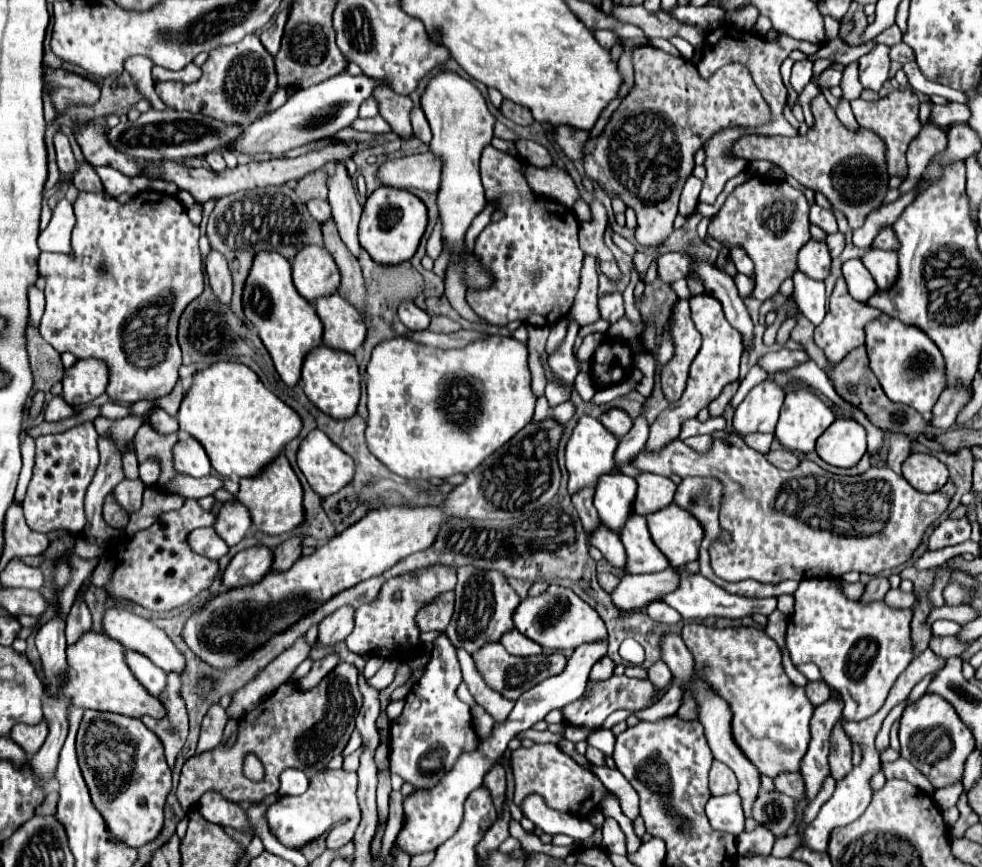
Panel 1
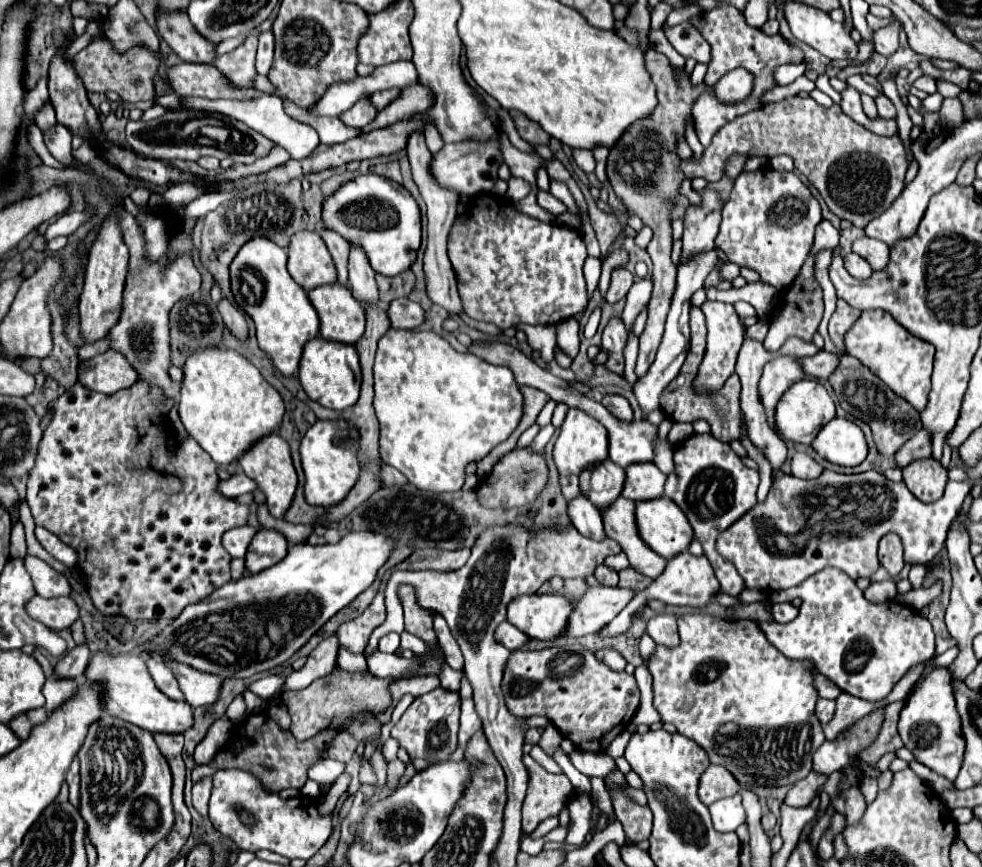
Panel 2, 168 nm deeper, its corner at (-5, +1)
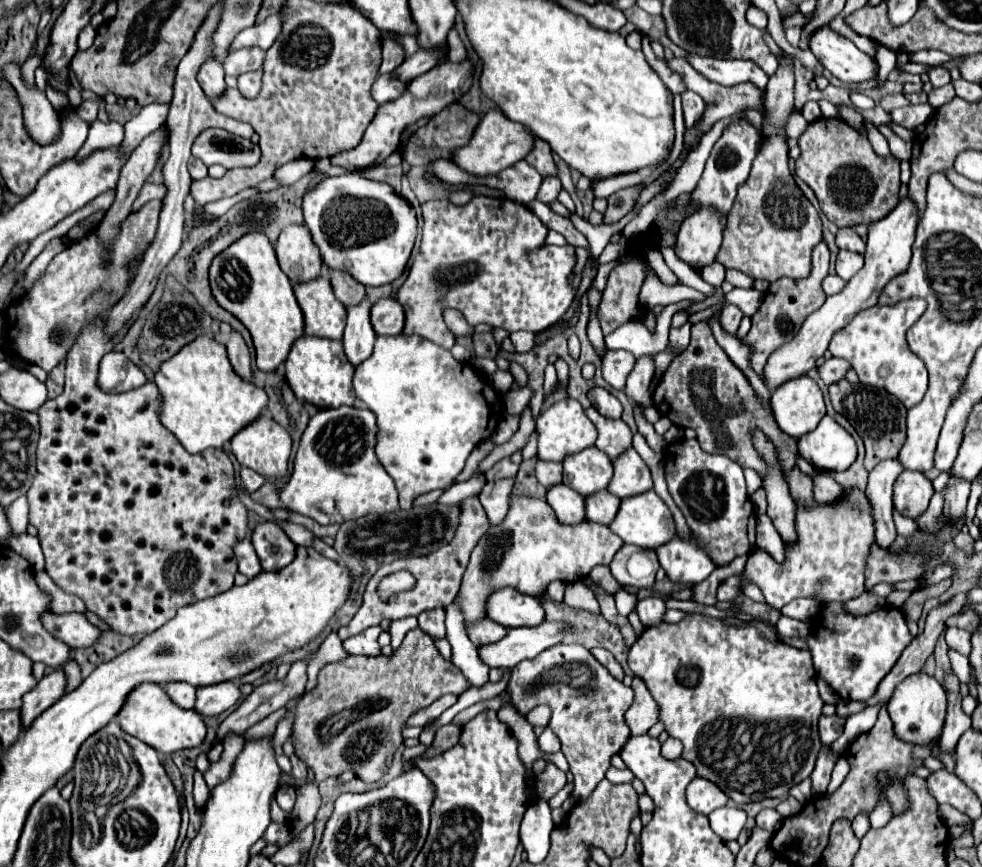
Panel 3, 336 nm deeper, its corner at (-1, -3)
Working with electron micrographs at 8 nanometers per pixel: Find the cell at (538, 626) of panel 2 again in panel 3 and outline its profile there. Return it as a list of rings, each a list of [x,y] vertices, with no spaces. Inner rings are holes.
[[[502,588],[490,596],[488,618],[506,628],[520,628],[538,626],[544,622],[546,614],[544,606],[534,596],[520,594],[512,588]]]

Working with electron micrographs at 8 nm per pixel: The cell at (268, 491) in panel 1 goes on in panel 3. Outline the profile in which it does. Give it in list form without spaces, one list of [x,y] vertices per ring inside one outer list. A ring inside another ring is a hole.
[[[268,414],[262,416],[262,420],[256,420],[248,428],[244,428],[244,432],[238,432],[236,438],[232,438],[232,454],[236,456],[236,460],[242,466],[252,468],[254,472],[266,476],[268,480],[280,480],[282,476],[286,476],[290,448],[292,440],[288,432],[282,426],[278,426]]]

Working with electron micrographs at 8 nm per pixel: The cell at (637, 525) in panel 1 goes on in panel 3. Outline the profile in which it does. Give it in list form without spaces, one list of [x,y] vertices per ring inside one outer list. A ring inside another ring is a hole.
[[[598,492],[586,498],[586,518],[592,522],[608,526],[618,510],[620,510],[620,498],[612,496],[610,492]]]

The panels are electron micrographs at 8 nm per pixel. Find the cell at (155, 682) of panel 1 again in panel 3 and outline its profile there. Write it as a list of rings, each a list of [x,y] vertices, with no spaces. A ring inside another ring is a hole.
[[[176,682],[176,684],[164,684],[164,692],[170,696],[172,702],[176,702],[182,708],[194,708],[194,700],[196,700],[196,688],[192,688],[190,684],[184,682]]]

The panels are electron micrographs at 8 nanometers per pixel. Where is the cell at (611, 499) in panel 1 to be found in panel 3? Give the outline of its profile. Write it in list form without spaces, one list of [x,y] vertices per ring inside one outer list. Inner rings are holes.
[[[586,448],[578,454],[566,456],[562,466],[564,484],[568,484],[584,498],[608,490],[608,484],[612,480],[612,462],[598,448]]]

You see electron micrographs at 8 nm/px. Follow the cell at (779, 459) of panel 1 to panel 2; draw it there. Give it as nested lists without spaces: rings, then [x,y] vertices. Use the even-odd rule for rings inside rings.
[[[794,454],[792,458],[792,474],[796,478],[804,478],[804,480],[814,480],[816,476],[820,476],[824,472],[824,468],[820,464],[816,464],[808,454]]]

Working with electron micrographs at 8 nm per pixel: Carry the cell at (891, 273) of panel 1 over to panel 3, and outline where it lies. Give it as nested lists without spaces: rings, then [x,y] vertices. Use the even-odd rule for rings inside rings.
[[[840,228],[838,230],[838,236],[836,236],[836,244],[838,248],[844,248],[844,250],[852,250],[852,252],[858,252],[858,254],[864,254],[864,240],[854,234],[850,228]]]

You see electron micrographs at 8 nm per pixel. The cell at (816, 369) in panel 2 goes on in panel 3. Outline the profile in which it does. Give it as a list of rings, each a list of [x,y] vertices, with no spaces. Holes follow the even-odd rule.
[[[828,358],[822,366],[818,366],[818,374],[824,380],[824,384],[834,384],[838,380],[844,378],[846,370],[850,368],[850,364],[846,360],[840,358]]]

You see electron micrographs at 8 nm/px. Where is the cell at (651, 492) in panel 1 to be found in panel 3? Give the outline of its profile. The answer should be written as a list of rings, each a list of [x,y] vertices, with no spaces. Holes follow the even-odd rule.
[[[630,448],[614,462],[614,478],[608,486],[608,492],[612,492],[618,498],[638,496],[652,490],[652,476],[648,466],[642,462],[638,452]]]

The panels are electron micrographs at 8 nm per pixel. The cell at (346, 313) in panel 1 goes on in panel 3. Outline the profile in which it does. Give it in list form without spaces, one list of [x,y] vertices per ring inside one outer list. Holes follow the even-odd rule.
[[[328,276],[296,284],[294,294],[304,312],[304,332],[308,336],[340,340],[344,334],[346,308],[336,300]]]

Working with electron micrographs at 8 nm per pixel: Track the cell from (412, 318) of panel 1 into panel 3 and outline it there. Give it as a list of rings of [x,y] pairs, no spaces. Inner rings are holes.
[[[394,298],[378,300],[370,310],[370,320],[376,334],[396,336],[404,330],[404,308]]]

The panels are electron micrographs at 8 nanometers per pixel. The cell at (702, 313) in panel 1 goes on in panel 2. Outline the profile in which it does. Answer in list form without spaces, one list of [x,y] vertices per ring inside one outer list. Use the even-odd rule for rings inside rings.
[[[704,302],[702,312],[704,312],[706,324],[708,324],[708,348],[706,348],[706,356],[700,366],[700,372],[696,376],[696,390],[710,392],[710,390],[718,390],[728,380],[728,376],[734,372],[736,356],[744,342],[744,326],[732,304]]]

